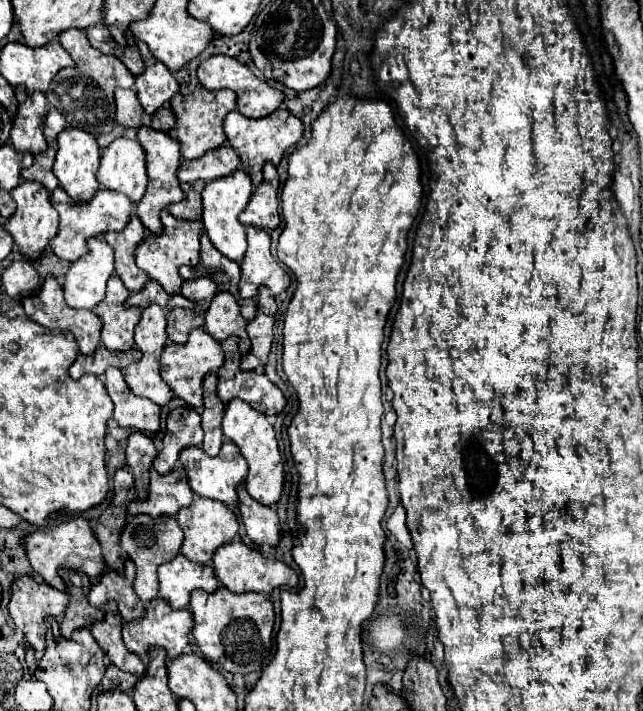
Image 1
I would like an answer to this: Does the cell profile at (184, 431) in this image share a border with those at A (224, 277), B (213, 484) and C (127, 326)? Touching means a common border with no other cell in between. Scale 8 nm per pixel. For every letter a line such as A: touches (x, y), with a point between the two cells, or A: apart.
A: apart
B: touches (183, 449)
C: apart

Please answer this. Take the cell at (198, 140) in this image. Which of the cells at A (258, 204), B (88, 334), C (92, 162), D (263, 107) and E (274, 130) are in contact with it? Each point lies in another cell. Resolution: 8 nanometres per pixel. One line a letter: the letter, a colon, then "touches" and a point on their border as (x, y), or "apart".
A: apart
B: apart
C: apart
D: touches (221, 89)
E: touches (223, 123)

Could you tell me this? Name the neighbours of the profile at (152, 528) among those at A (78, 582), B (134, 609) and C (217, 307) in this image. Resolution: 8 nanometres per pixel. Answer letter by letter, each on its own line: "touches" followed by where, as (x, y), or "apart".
A: apart
B: touches (133, 580)
C: apart

